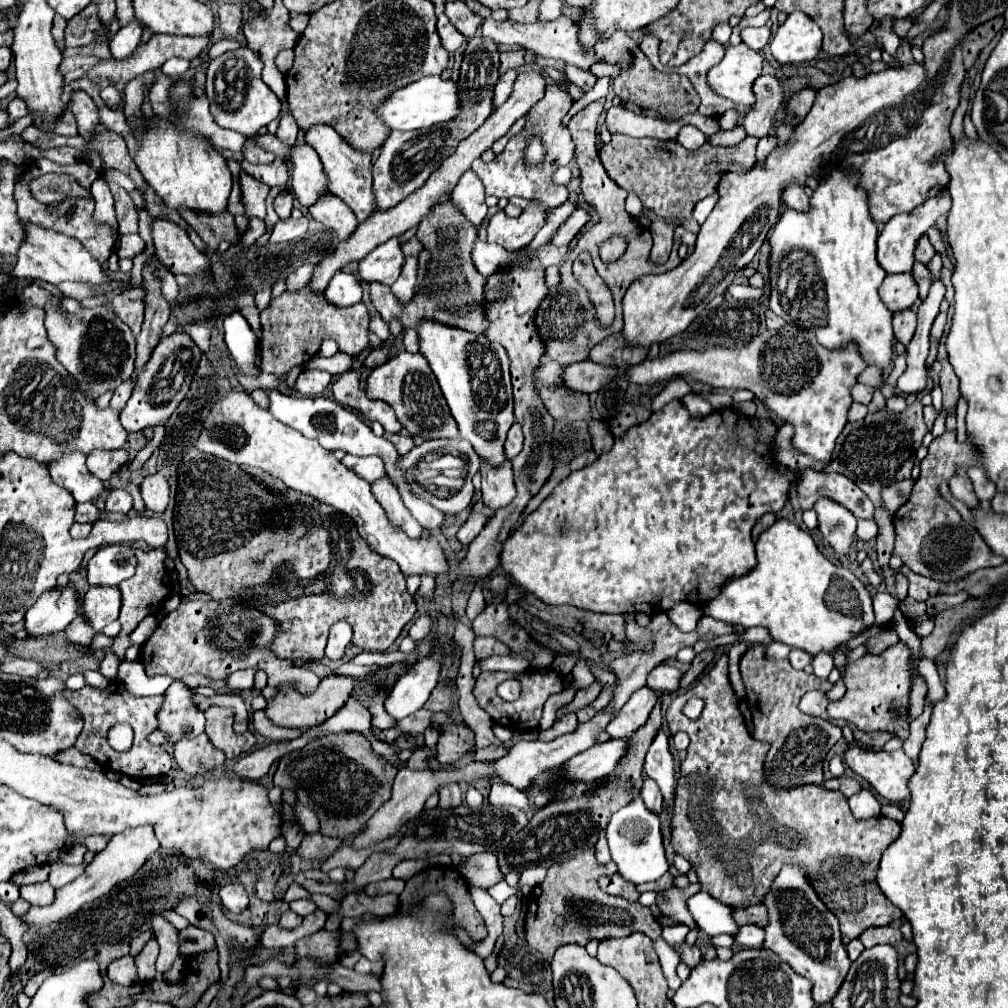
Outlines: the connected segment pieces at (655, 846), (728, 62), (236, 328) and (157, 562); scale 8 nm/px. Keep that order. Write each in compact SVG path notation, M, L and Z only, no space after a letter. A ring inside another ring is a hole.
M636 797L630 805L622 807L618 813L610 817L610 823L606 827L606 837L610 845L612 859L618 865L618 871L622 877L634 885L646 883L646 881L656 881L662 877L670 865L666 861L666 851L662 845L662 829L660 829L660 817L650 811L642 797Z
M740 43L726 47L724 59L710 69L708 83L714 93L732 99L736 105L752 107L754 91L752 83L762 73L762 55Z
M232 311L226 315L224 339L230 349L230 355L238 363L240 373L258 377L260 369L256 367L256 335L250 329L248 321L238 311Z
M154 549L154 551L136 551L138 553L138 569L136 569L136 575L130 577L128 581L122 581L120 583L120 591L122 591L122 611L120 611L120 617L118 621L122 623L122 631L118 633L114 645L110 647L112 653L116 653L116 657L120 661L124 661L124 653L126 649L132 645L130 641L130 633L138 627L138 623L146 617L146 615L152 615L160 609L162 601L170 595L172 591L172 579L164 567L164 559L168 557L162 549Z

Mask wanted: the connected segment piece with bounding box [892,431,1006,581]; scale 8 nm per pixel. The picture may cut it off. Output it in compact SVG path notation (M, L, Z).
M946 431L942 437L930 443L928 455L920 463L920 477L916 479L914 493L910 501L894 515L896 545L892 555L898 555L904 565L908 565L918 575L938 581L954 581L982 567L996 567L1006 561L1004 557L996 557L984 539L974 531L974 527L958 517L958 511L938 493L938 485L942 481L954 477L958 467L966 469L970 465L980 465L980 457L970 441L958 443L956 433Z

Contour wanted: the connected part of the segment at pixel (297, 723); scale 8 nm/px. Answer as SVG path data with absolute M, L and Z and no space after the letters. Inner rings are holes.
M332 675L332 677L326 677L320 681L318 689L306 697L294 693L294 689L290 689L288 685L286 687L278 687L280 695L272 701L268 701L268 709L266 709L266 715L272 723L276 725L282 725L282 727L298 727L298 729L310 729L314 725L320 725L322 721L326 721L328 717L332 717L332 713L336 713L344 701L350 697L352 689L356 685L354 683L346 683L346 677L340 677L340 675Z

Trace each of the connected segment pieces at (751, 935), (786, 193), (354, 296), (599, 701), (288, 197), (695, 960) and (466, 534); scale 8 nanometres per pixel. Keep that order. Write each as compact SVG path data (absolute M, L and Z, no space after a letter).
M744 925L740 927L738 931L738 937L734 939L740 947L754 947L754 949L760 949L764 947L764 931L756 925Z
M798 181L786 183L786 187L782 191L782 203L786 207L792 207L792 209L798 209L798 211L806 211L810 207L808 197L804 193L804 187L798 185Z
M338 271L326 291L324 291L326 299L338 307L348 307L348 305L356 305L362 301L362 285L358 281L358 277L354 273L346 273L346 271Z
M617 681L608 688L602 689L599 696L590 704L596 711L602 710L612 700Z
M284 191L284 193L280 193L280 195L274 199L274 211L278 213L278 217L280 217L280 219L290 217L292 201L294 201L294 195L292 195L290 191Z
M686 941L678 947L678 949L674 949L680 957L682 957L682 961L688 965L688 969L694 969L700 961L702 961L702 953L700 953L700 949L696 947L696 945L688 945Z
M472 513L470 519L460 527L460 531L458 531L458 541L460 541L462 545L470 545L470 543L478 537L478 533L482 531L484 525L486 525L486 517L480 515L480 513Z

